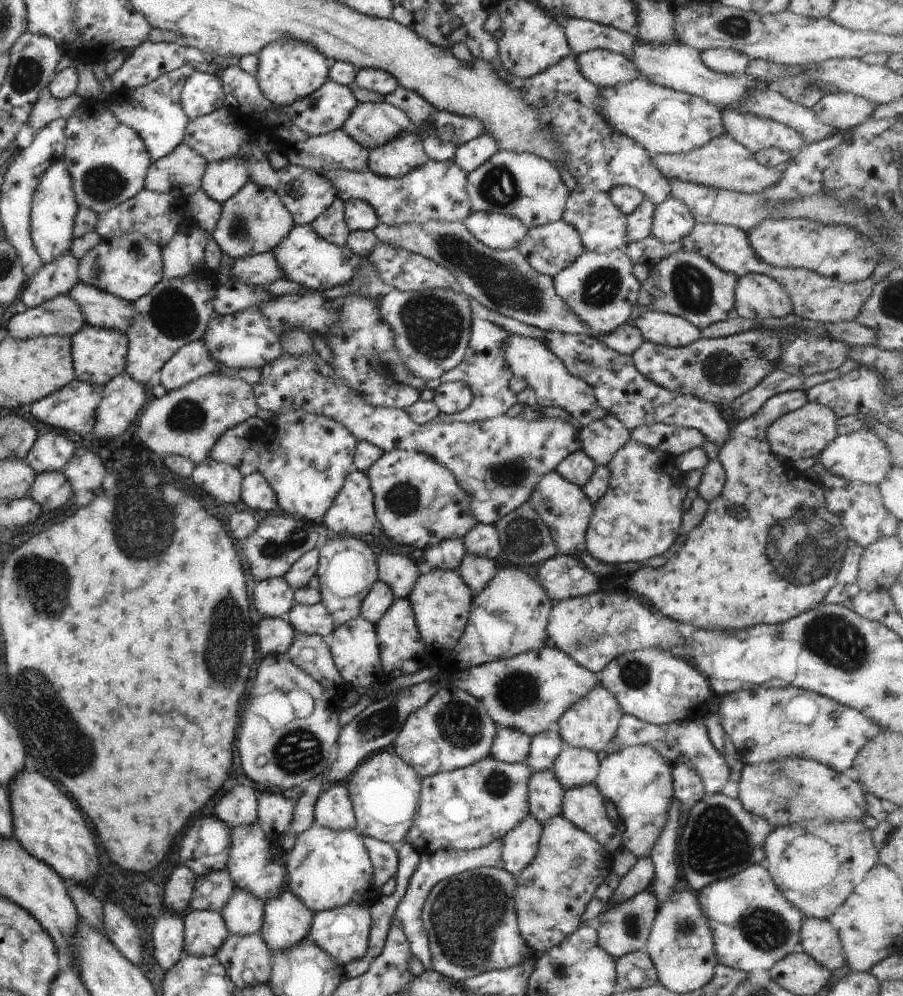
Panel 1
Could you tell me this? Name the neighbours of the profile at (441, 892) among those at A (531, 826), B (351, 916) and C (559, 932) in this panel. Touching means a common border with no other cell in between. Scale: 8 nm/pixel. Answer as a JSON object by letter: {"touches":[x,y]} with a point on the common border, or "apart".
{"A":{"touches":[506,871]},"B":"apart","C":{"touches":[515,918]}}

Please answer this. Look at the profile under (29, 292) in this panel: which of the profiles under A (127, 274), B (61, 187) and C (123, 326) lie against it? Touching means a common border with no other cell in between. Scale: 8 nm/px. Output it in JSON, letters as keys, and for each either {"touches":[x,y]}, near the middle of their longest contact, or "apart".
{"A":{"touches":[76,271]},"B":{"touches":[56,257]},"C":{"touches":[72,288]}}

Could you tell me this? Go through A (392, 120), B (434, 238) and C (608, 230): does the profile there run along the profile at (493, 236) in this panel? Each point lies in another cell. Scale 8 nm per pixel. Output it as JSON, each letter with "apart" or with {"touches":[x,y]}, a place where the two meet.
{"A":"apart","B":{"touches":[483,243]},"C":"apart"}

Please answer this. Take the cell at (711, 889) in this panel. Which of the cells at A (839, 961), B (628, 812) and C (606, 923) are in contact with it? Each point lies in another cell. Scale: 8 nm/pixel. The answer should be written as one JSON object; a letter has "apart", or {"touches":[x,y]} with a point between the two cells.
{"A":{"touches":[798,932]},"B":"apart","C":"apart"}

